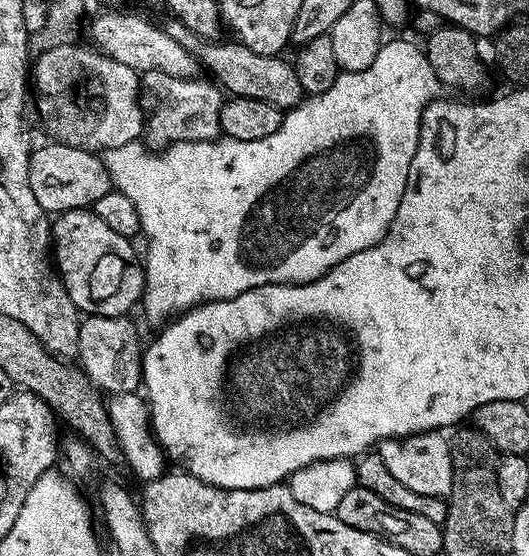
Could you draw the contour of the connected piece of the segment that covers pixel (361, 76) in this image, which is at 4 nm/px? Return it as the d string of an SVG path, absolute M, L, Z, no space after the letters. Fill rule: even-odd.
M387 40L383 44L381 51L376 55L376 59L372 63L372 67L364 67L364 71L352 71L351 73L339 72L336 83L332 83L332 87L328 87L328 91L316 93L307 96L301 103L295 105L283 116L280 127L276 131L272 131L272 135L268 135L264 139L252 139L251 141L241 141L240 139L232 139L231 137L222 135L212 141L175 141L173 145L167 145L165 149L146 153L147 146L142 143L131 143L121 145L115 149L107 149L104 153L104 160L107 170L113 181L113 188L119 193L124 193L132 199L134 205L138 209L138 223L141 232L146 232L146 257L144 253L144 272L146 275L146 285L142 289L141 308L146 308L146 313L152 320L162 323L171 315L181 314L183 311L193 308L196 305L203 304L207 301L227 301L229 297L240 295L249 289L255 289L261 285L277 285L279 283L301 283L304 281L314 281L317 277L322 277L332 267L336 267L344 259L348 259L348 255L356 255L356 251L364 251L368 247L377 245L378 241L388 231L388 227L392 223L392 219L396 215L396 207L400 207L400 199L404 195L404 187L408 183L408 171L412 167L412 159L418 150L418 140L420 139L420 131L422 130L422 113L427 105L432 101L439 100L440 91L443 92L444 86L438 80L436 71L432 71L432 63L428 63L425 52L421 48L418 49L408 41L390 41Z

